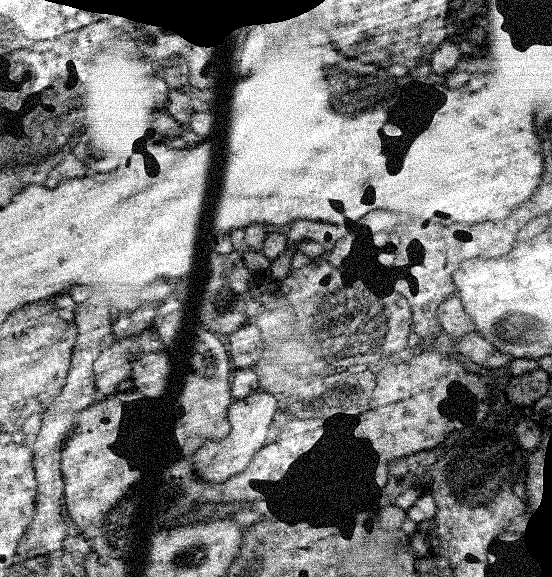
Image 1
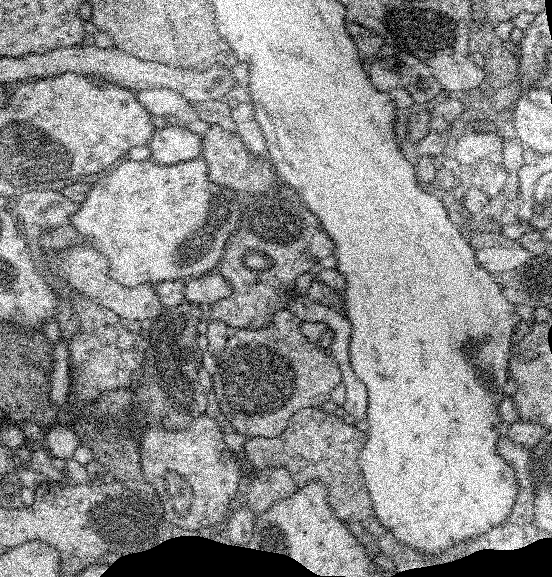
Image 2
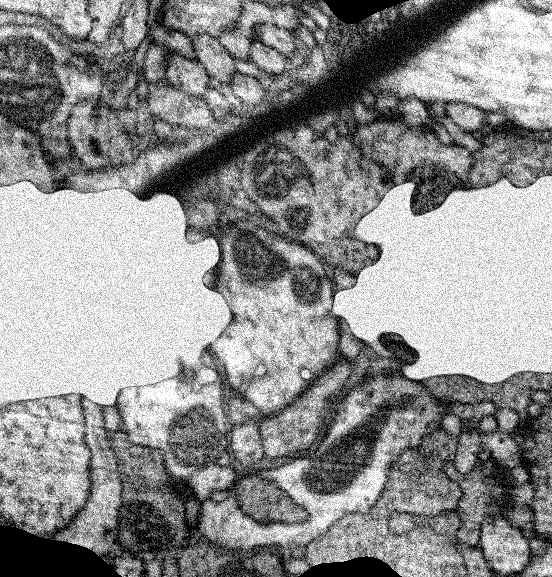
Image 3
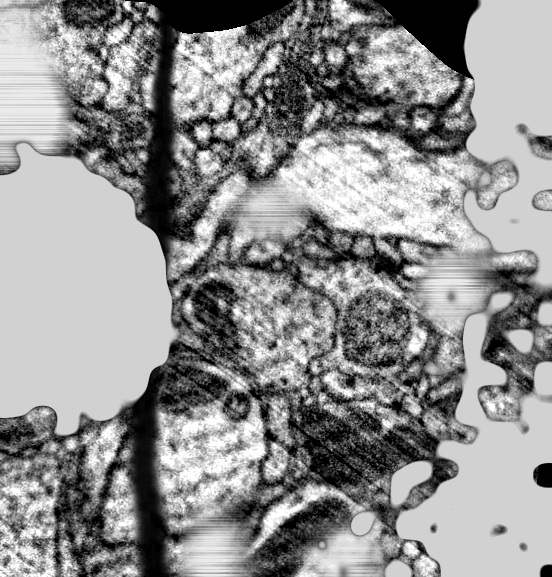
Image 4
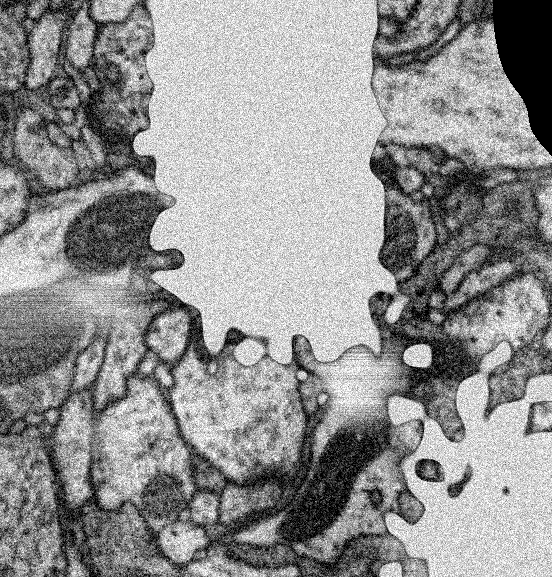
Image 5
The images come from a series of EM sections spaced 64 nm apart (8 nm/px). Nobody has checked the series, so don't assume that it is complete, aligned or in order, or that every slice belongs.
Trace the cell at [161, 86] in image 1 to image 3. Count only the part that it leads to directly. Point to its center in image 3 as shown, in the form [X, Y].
[181, 73]

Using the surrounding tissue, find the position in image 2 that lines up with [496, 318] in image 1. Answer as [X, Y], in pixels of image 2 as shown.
[276, 519]

